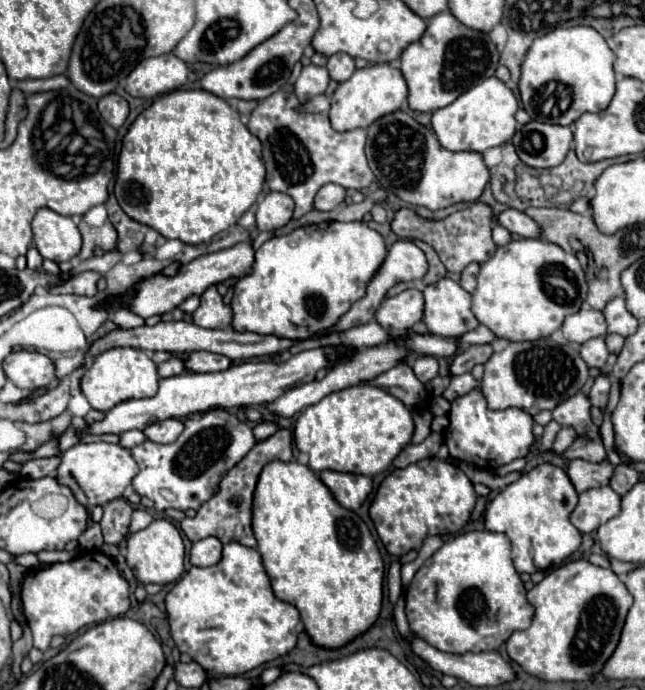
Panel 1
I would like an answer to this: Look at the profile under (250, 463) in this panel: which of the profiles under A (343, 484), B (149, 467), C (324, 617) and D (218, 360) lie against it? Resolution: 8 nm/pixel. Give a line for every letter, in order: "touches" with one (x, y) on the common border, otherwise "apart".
A: apart
B: touches (225, 474)
C: touches (255, 490)
D: apart

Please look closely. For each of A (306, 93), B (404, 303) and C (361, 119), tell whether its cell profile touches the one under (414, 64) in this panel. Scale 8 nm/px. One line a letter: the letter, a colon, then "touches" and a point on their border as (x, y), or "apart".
A: apart
B: apart
C: touches (403, 79)

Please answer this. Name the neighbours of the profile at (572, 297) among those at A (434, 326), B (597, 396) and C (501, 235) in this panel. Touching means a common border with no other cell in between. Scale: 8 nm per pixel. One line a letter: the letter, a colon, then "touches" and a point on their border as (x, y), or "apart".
A: touches (471, 309)
B: apart
C: touches (506, 243)

